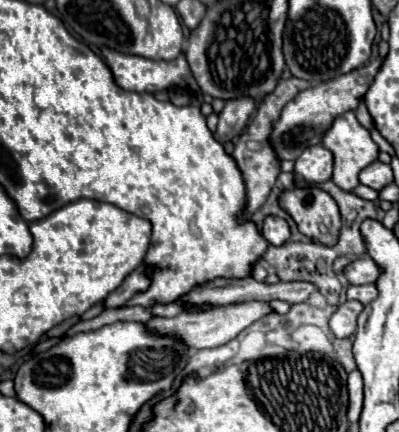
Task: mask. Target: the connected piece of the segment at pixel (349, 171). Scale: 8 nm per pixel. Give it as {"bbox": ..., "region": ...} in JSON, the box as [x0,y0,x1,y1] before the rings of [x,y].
{"bbox":[322,112,380,194],"region":[[[346,112],[344,116],[338,116],[338,118],[334,120],[332,128],[324,134],[322,144],[334,154],[334,176],[332,176],[334,184],[340,186],[344,192],[350,192],[350,194],[352,194],[354,188],[360,184],[360,182],[358,182],[358,174],[360,174],[366,166],[370,166],[372,162],[376,162],[376,160],[378,160],[378,154],[380,154],[380,150],[378,150],[378,146],[374,144],[370,132],[368,132],[364,126],[360,126],[360,122],[356,120],[354,112]]]}

